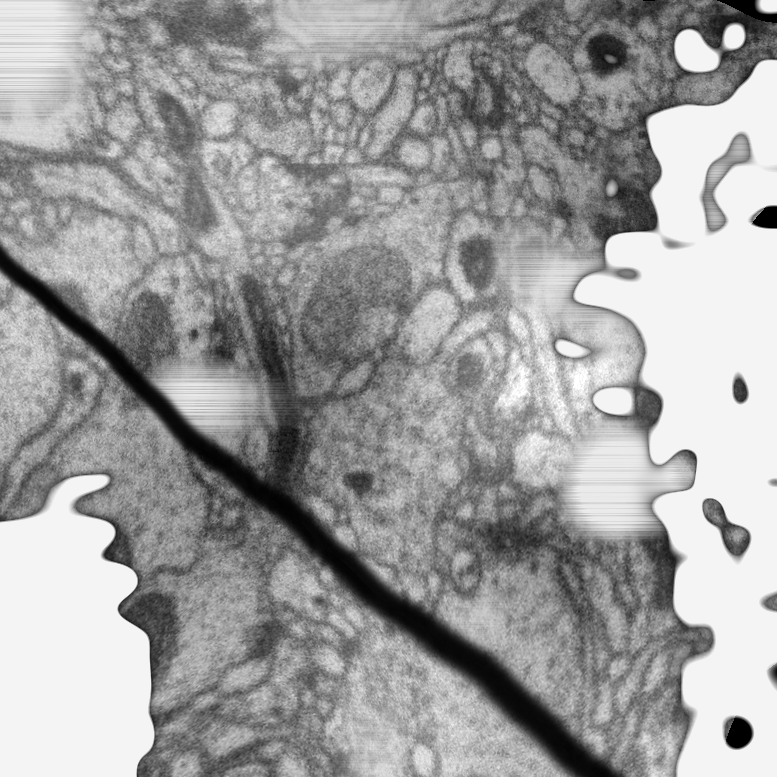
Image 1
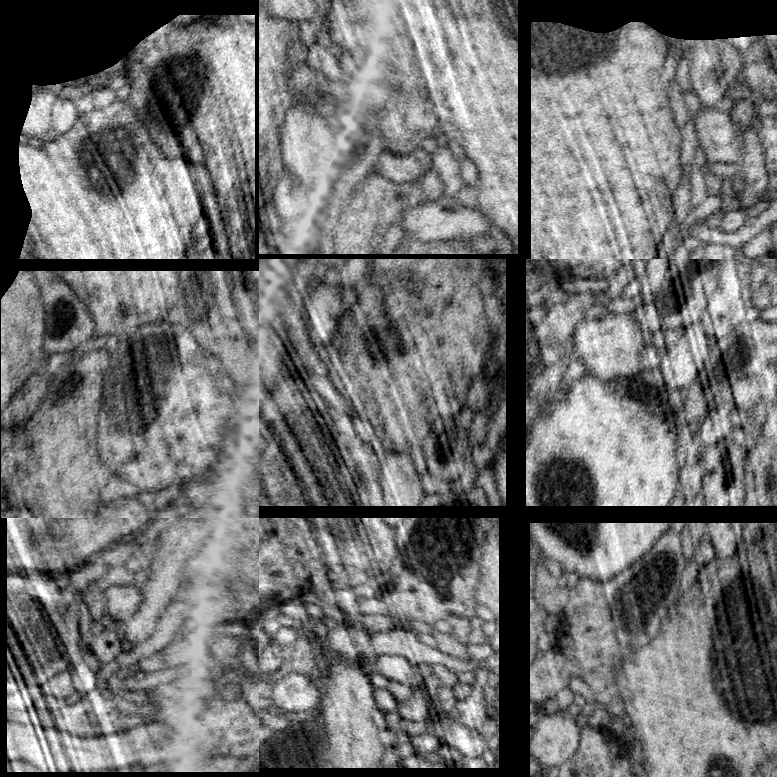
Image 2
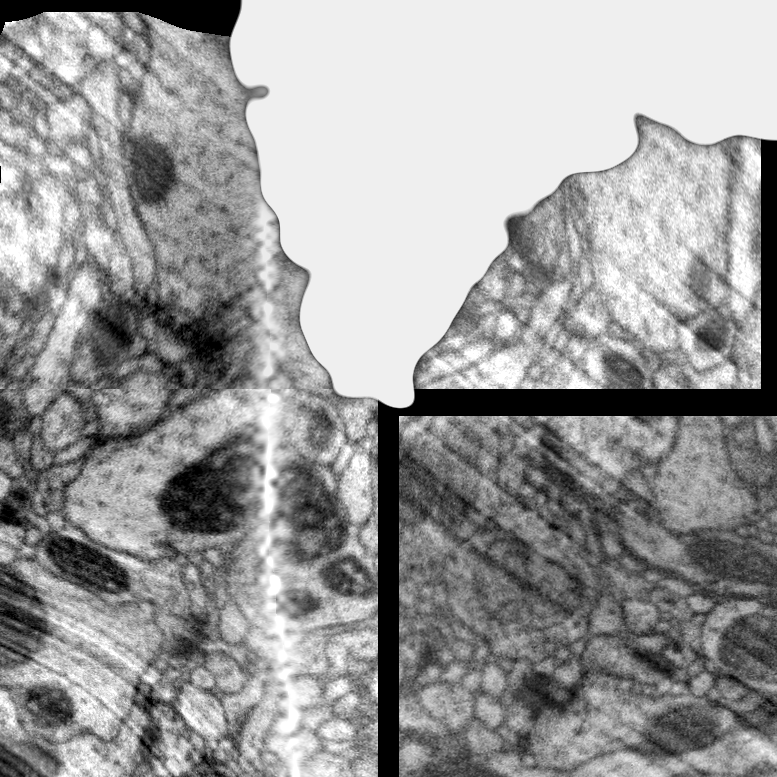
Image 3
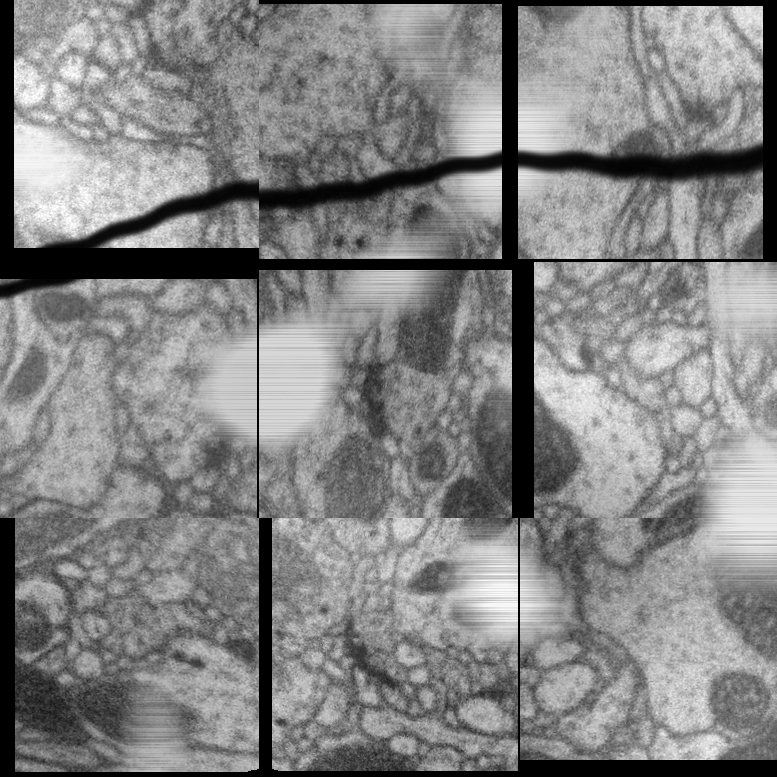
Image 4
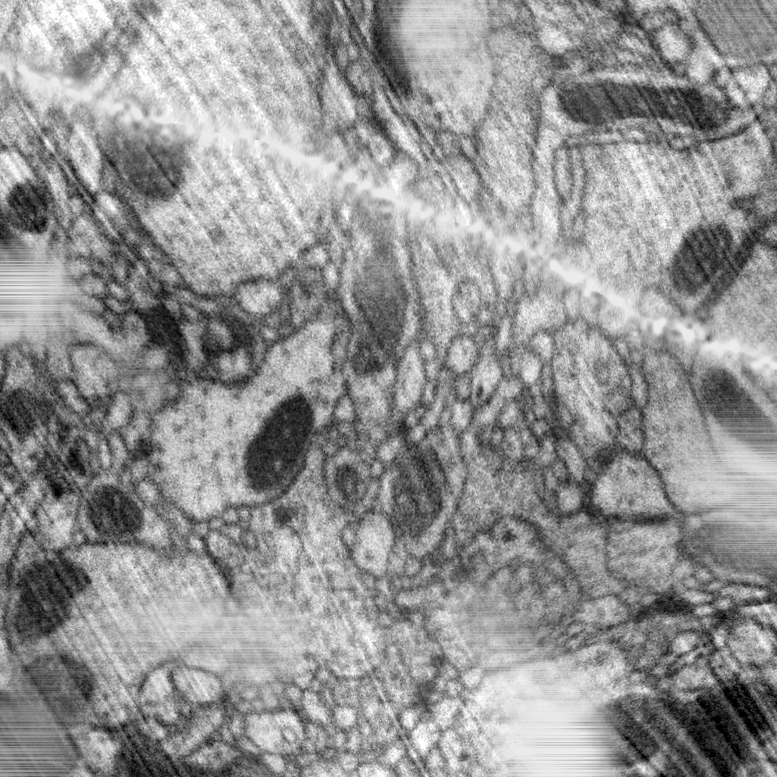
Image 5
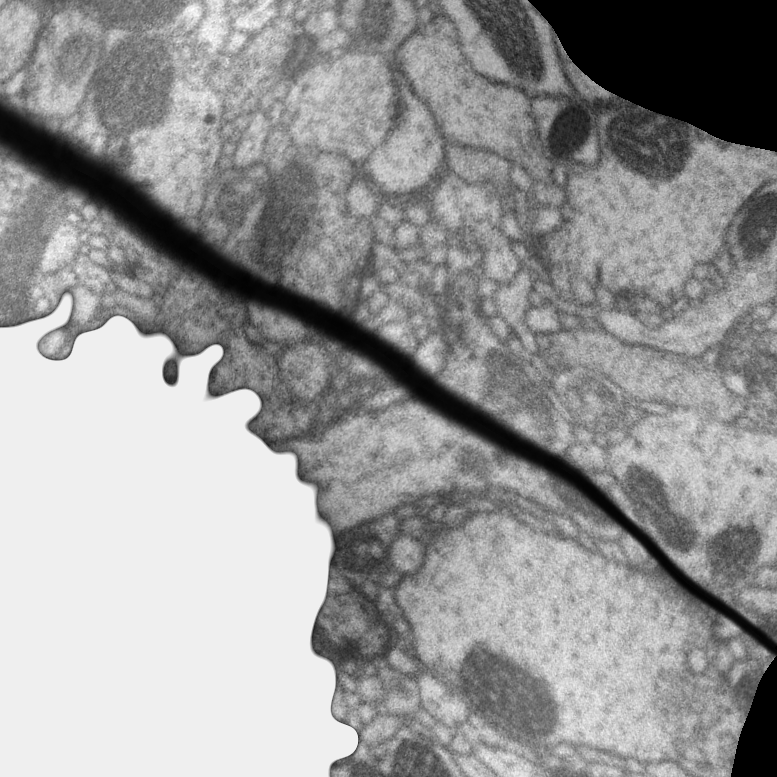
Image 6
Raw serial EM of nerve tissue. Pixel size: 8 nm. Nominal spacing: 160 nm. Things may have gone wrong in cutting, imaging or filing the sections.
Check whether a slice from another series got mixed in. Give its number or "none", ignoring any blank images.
none

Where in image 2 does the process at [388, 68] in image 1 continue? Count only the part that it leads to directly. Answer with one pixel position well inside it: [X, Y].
[295, 693]

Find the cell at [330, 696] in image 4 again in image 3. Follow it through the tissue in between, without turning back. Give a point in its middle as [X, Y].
[456, 707]

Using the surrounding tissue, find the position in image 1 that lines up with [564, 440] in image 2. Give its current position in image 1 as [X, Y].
[557, 375]

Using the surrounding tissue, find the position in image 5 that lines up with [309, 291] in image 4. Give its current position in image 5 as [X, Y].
[498, 315]

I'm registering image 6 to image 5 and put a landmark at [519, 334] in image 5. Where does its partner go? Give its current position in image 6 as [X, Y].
[471, 321]

